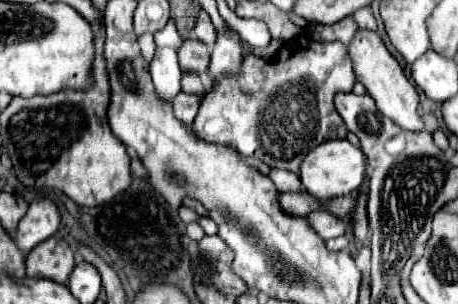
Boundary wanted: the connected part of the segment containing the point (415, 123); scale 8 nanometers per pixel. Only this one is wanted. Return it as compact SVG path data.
M357 30L353 42L349 44L349 56L353 60L353 70L355 70L357 80L367 88L367 92L375 100L379 112L383 116L387 116L389 120L395 120L395 124L401 126L403 130L423 132L425 124L423 124L423 120L421 120L421 116L417 112L419 94L417 94L415 86L405 78L403 68L391 56L391 52L385 48L385 44L379 38L379 34L377 32L369 32L369 30Z

